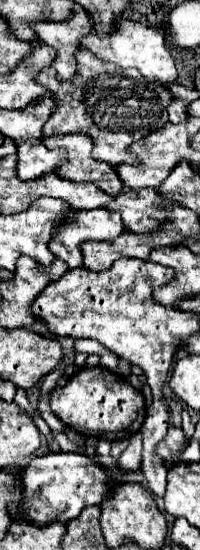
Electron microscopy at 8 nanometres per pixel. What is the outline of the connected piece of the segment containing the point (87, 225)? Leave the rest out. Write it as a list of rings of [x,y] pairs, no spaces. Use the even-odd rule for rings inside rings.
[[[81,211],[77,217],[69,219],[69,223],[65,221],[57,227],[57,233],[49,241],[49,249],[57,255],[57,259],[65,261],[69,269],[75,269],[83,267],[81,243],[117,239],[121,233],[125,233],[125,225],[117,211]]]

